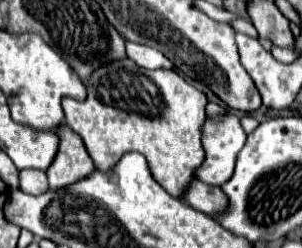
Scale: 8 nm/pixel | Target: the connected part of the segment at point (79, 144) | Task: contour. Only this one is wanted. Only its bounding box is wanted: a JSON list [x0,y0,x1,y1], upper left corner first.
[46,124,96,190]

